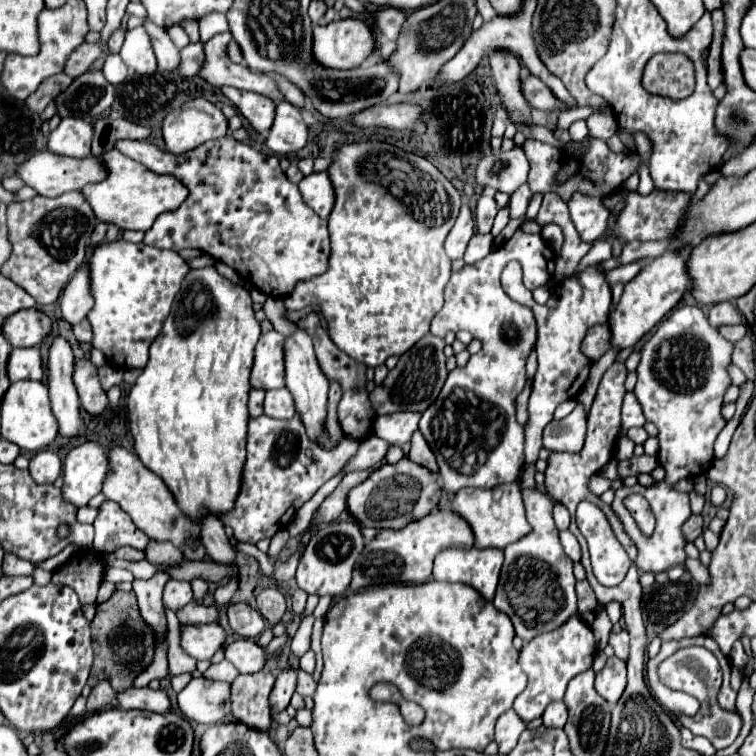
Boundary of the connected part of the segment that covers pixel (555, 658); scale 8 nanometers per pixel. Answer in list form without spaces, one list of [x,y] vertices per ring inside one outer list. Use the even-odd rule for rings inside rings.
[[[577,614],[571,616],[557,630],[525,642],[523,648],[519,650],[519,666],[527,674],[529,684],[515,698],[513,710],[523,718],[523,722],[541,718],[541,714],[551,702],[559,702],[563,698],[569,680],[591,668],[595,656],[597,656],[597,642],[593,630],[583,620],[579,620]]]

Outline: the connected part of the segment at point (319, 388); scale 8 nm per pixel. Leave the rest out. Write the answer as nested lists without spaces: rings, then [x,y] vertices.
[[[297,326],[297,330],[289,338],[285,338],[283,354],[285,354],[285,384],[295,398],[295,408],[301,414],[301,420],[305,422],[307,434],[317,440],[323,432],[323,422],[325,422],[325,416],[327,416],[329,382],[327,382],[325,374],[321,374],[321,368],[317,366],[311,336],[303,328]]]

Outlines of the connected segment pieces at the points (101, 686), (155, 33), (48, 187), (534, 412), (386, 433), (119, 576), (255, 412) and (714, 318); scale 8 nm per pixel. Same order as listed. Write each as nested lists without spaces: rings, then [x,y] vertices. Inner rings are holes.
[[[99,682],[87,698],[87,714],[95,714],[95,712],[99,712],[107,706],[115,706],[115,704],[117,704],[117,694],[109,686],[109,682]]]
[[[145,20],[143,28],[147,30],[147,34],[151,38],[151,44],[153,44],[153,50],[155,50],[155,56],[157,56],[157,66],[161,70],[169,70],[169,72],[175,70],[177,62],[179,62],[179,50],[169,40],[167,32],[161,30],[161,26],[153,24],[151,20]]]
[[[37,152],[33,154],[27,162],[23,162],[17,168],[19,178],[29,184],[31,188],[35,188],[41,196],[49,196],[49,198],[57,198],[65,192],[71,190],[83,190],[83,186],[93,184],[93,182],[101,182],[103,178],[107,178],[105,172],[105,164],[101,156],[89,156],[89,158],[69,158],[69,156],[59,156],[53,152]]]
[[[509,262],[501,276],[503,290],[517,302],[529,304],[535,312],[539,338],[537,338],[537,372],[533,378],[533,388],[527,404],[529,420],[523,426],[525,428],[525,464],[535,464],[539,458],[541,444],[541,432],[543,428],[553,420],[553,412],[559,404],[571,398],[569,390],[573,382],[577,380],[577,394],[581,386],[585,384],[591,368],[591,360],[583,354],[581,342],[589,328],[595,324],[605,324],[609,318],[609,306],[611,306],[611,288],[603,278],[603,270],[589,266],[583,270],[577,278],[567,278],[559,288],[553,290],[553,296],[545,306],[539,306],[533,302],[533,296],[529,290],[521,286],[521,266],[517,262]]]
[[[395,412],[387,416],[377,416],[373,424],[375,436],[383,438],[385,442],[391,442],[393,446],[403,446],[417,430],[419,418],[421,414],[413,414],[413,412]]]
[[[111,568],[111,571],[107,571],[107,576],[104,578],[105,580],[111,581],[115,584],[121,583],[121,582],[133,582],[134,576],[131,572],[125,569],[121,568]]]
[[[251,388],[251,392],[249,392],[249,414],[251,414],[251,418],[263,414],[263,408],[261,408],[263,406],[263,398],[265,398],[263,390]]]
[[[719,302],[709,310],[709,324],[711,326],[741,324],[741,314],[731,302]]]

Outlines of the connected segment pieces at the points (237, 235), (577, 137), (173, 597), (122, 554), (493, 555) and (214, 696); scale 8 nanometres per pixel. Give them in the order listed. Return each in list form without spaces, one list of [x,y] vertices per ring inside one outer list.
[[[231,136],[205,142],[179,156],[159,150],[147,140],[119,140],[115,148],[153,172],[173,174],[189,188],[187,202],[175,212],[161,214],[145,232],[143,244],[175,252],[197,248],[231,266],[243,282],[277,298],[287,296],[295,282],[327,270],[327,220],[303,204],[297,186],[285,178],[277,156],[257,152]]]
[[[577,120],[577,122],[573,122],[573,124],[569,126],[569,136],[571,136],[571,140],[575,140],[575,142],[581,142],[581,138],[585,138],[587,134],[589,134],[589,130],[587,130],[585,120]]]
[[[167,582],[165,584],[165,590],[163,590],[163,606],[165,608],[177,612],[193,600],[195,600],[195,596],[193,596],[189,582]]]
[[[125,546],[125,548],[119,548],[119,550],[115,552],[115,556],[117,556],[117,558],[125,558],[125,560],[141,560],[141,558],[145,558],[145,552],[143,552],[143,550],[137,550],[137,548]]]
[[[449,548],[437,554],[433,580],[463,582],[473,586],[485,600],[493,600],[501,566],[503,550],[499,548]]]
[[[193,676],[177,698],[187,720],[219,724],[225,718],[231,718],[231,684],[227,682],[213,682]]]

